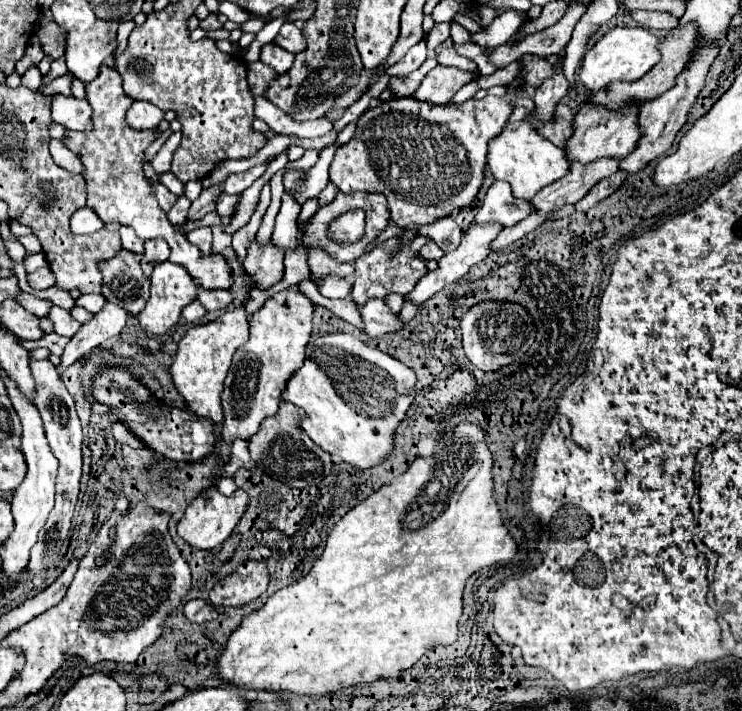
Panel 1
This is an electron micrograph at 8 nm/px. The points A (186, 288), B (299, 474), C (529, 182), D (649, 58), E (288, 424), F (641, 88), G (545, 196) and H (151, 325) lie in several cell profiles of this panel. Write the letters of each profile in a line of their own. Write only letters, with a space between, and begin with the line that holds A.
A H
B E
C
D
F
G

